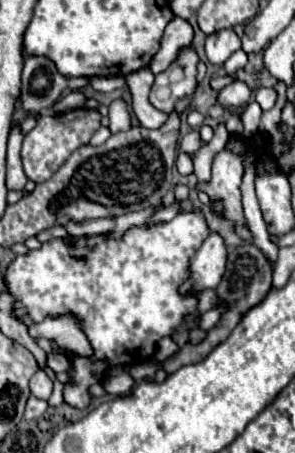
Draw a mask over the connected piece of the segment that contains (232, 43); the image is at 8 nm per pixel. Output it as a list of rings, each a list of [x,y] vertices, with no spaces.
[[[223,29],[207,37],[205,41],[205,55],[213,65],[223,65],[237,49],[241,49],[241,39],[235,35],[233,29]]]

